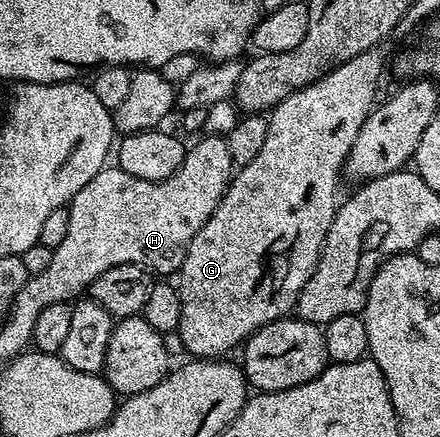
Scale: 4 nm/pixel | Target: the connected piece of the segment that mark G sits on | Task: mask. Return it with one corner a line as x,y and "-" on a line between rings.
370,50
351,58
345,64
330,70
326,76
320,76
314,84
308,84
306,88
300,88
299,91
291,93
287,99
279,102
276,108
268,113
267,139
263,142
259,154
255,154
255,158
251,158
251,162
242,164
236,169
235,175
229,181
229,188
225,191
224,198
219,202
219,206
211,214
211,218
207,222
203,222
199,234
195,234
195,238
191,238
189,253
179,269
179,277
181,276
181,284
179,283
181,321
177,327
176,335
181,336
181,344
190,352
188,354
190,357
224,357
229,354
225,352
231,351
232,348
240,349
245,341
249,339
251,333
262,328
264,324
288,317
296,309
297,299
303,290
303,286
307,286
311,274
315,274
315,266
319,262
321,251
325,245
325,235
327,230
331,230
333,215
337,213
339,207
337,179
342,179
345,158
355,142
355,134
359,134
363,122
373,111
375,101
378,99
377,79
381,76
381,56
379,53
380,51

